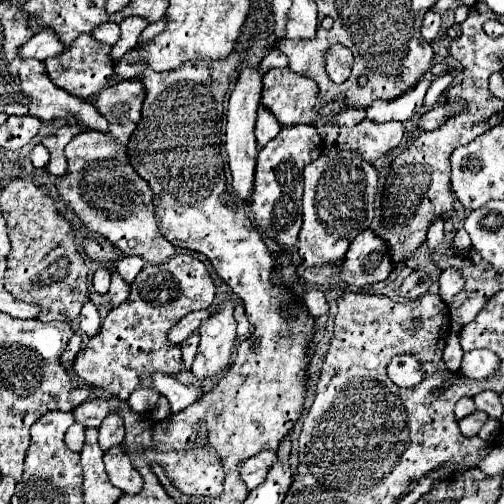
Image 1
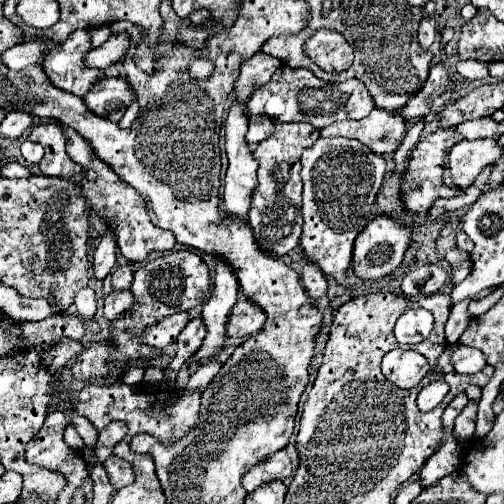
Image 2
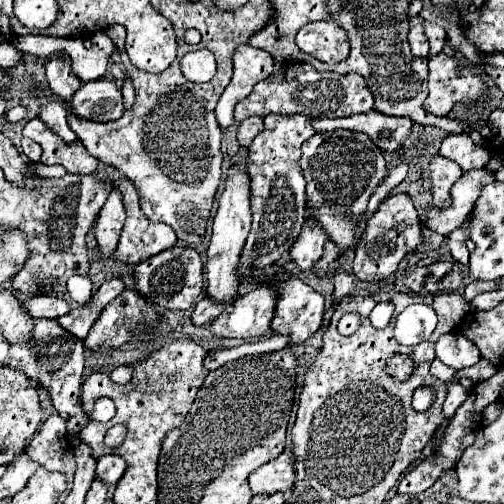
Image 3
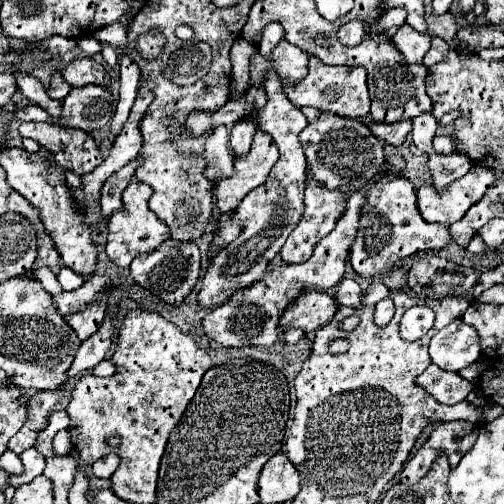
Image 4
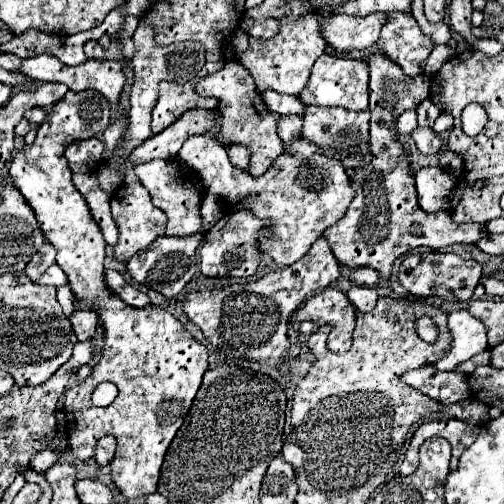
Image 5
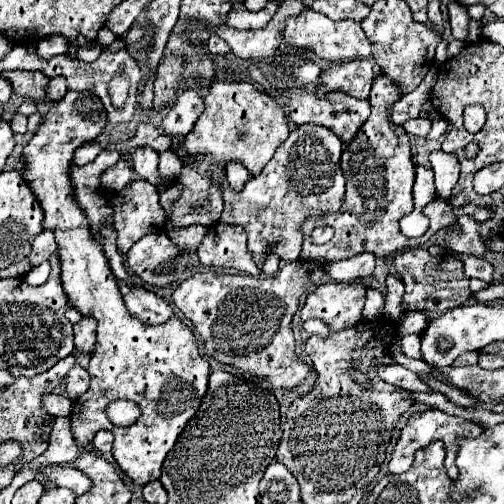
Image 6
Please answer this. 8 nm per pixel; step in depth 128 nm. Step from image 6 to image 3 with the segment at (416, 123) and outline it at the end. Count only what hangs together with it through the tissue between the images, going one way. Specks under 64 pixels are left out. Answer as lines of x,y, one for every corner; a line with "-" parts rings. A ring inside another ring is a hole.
450,134
450,136
446,136
440,144
440,154
444,158
450,158
456,164
460,164
464,172
468,172
472,168
486,166
488,158
490,158
488,148
480,148
478,144
474,144
468,134

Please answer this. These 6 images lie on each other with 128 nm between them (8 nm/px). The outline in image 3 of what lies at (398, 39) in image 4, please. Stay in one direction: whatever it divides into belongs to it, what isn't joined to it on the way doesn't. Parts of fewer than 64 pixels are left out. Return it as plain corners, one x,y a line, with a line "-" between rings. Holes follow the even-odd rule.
420,24
410,28
410,32
408,32
408,44
410,44
414,56
422,56
422,58
428,56
428,40
426,40
424,30
422,30

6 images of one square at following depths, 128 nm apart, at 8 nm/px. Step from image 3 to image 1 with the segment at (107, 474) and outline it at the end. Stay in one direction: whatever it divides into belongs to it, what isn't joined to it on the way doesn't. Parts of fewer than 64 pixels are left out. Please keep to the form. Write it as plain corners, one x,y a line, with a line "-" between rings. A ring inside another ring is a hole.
120,446
112,448
112,452
104,454
104,464
106,464
108,478
110,478
110,482
116,488
120,488
126,494
140,492
140,488
142,488
142,476
130,464
128,456
124,456
124,452
120,452

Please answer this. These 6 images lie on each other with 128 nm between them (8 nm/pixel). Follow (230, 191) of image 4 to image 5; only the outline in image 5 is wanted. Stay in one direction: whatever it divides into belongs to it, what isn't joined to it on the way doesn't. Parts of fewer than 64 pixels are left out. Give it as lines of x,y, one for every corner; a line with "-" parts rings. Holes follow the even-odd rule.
235,60
227,61
222,70
206,76
200,82
198,94
214,96
218,100
218,106
214,110
218,114
218,126
216,126
214,138
226,146
244,144
252,152
248,172
254,177
264,174
270,168
270,164
276,160
280,150
284,150
284,142
276,132
276,124
280,122
282,116
266,108
246,68

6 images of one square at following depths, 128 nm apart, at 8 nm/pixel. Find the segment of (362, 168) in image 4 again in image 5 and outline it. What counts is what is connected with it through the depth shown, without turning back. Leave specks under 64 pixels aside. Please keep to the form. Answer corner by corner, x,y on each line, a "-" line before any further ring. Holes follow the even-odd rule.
308,106
304,112
304,126
302,136
312,140
314,144
324,146
324,152
328,156
338,158
346,170
358,168
362,162
368,162
372,154
368,152
368,122
370,112
354,112
346,108
320,108
320,106

